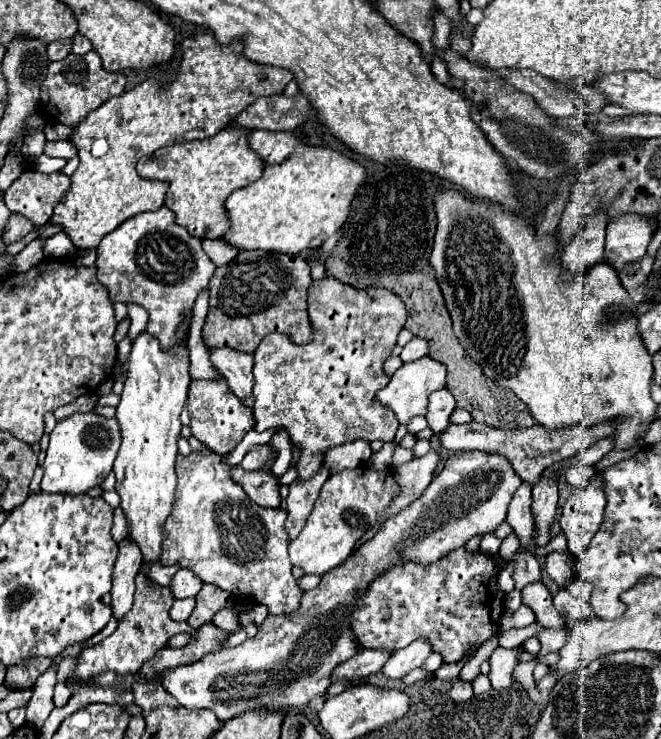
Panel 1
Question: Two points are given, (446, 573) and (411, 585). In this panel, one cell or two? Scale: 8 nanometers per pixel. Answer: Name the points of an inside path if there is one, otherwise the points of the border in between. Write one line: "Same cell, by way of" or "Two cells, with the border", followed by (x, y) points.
Same cell, by way of (427, 586)

